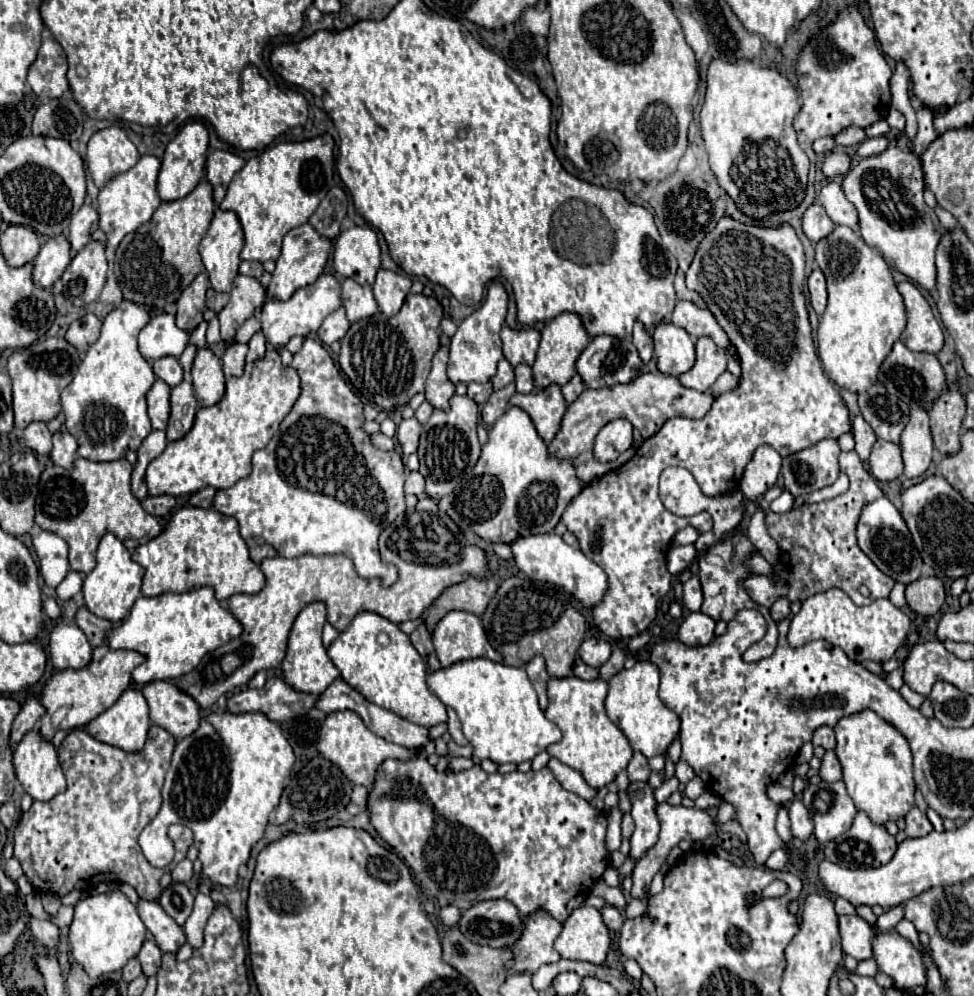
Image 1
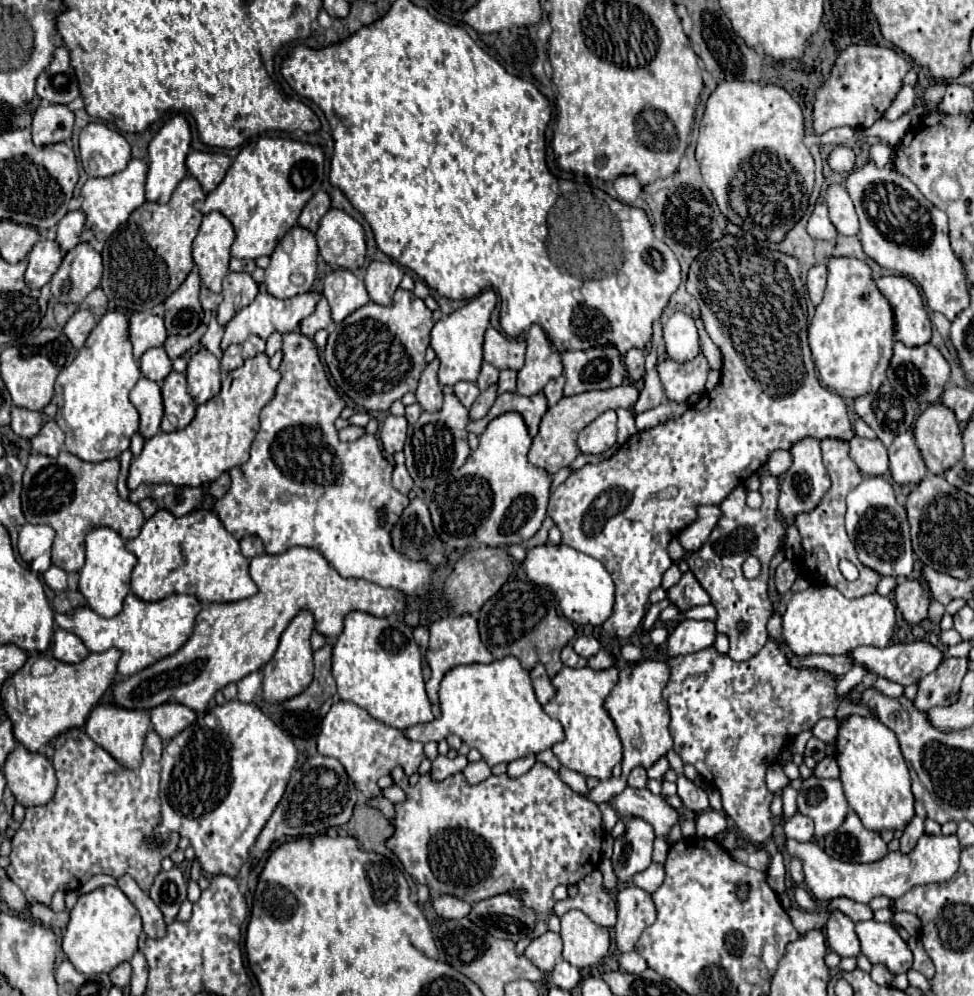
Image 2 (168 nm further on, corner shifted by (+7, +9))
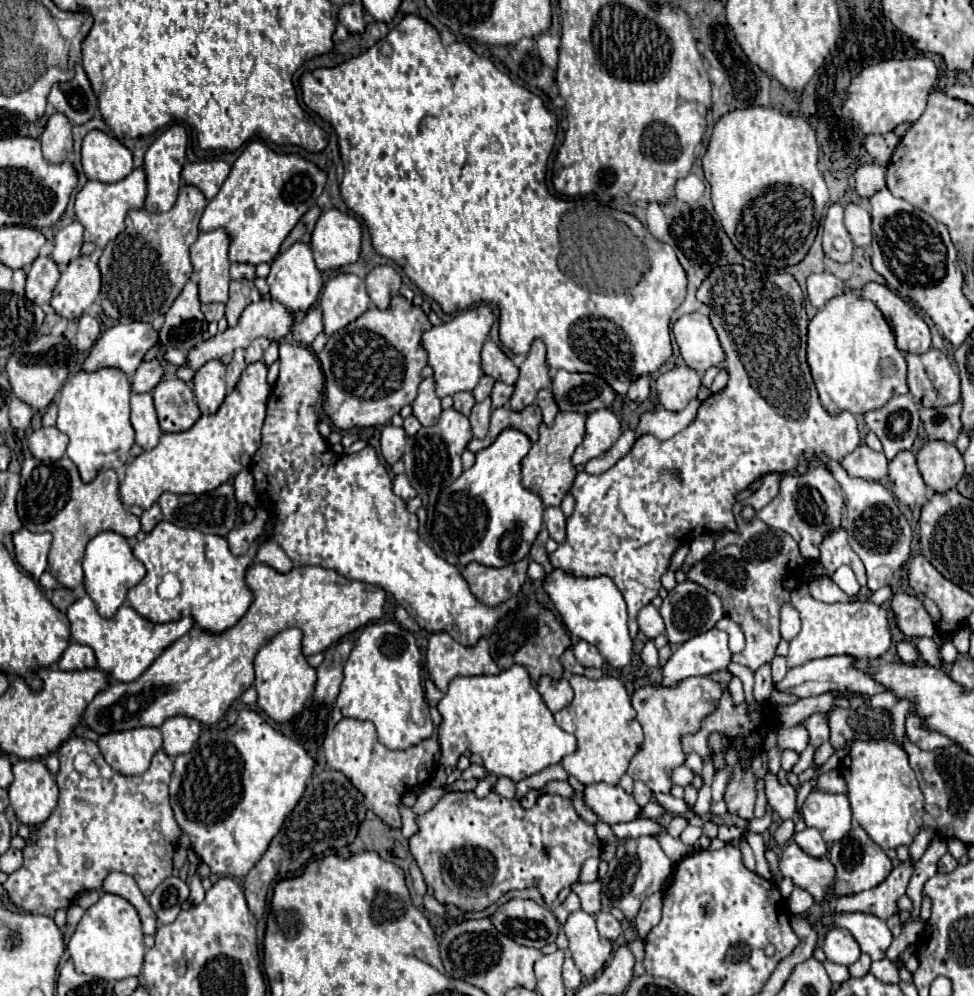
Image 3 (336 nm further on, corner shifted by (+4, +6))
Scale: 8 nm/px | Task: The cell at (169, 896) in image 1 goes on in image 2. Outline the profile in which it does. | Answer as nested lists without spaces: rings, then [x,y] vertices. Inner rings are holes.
[[[173,867],[171,871],[159,871],[155,883],[149,889],[149,895],[163,911],[165,921],[171,923],[175,921],[181,903],[187,899],[187,881],[177,867]]]

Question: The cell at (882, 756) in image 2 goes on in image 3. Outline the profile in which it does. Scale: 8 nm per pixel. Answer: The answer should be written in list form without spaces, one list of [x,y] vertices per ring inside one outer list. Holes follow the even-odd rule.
[[[892,740],[854,742],[850,752],[840,762],[840,772],[848,784],[848,800],[854,820],[882,848],[908,846],[922,828],[924,796],[920,792],[914,770],[908,764],[906,752]]]

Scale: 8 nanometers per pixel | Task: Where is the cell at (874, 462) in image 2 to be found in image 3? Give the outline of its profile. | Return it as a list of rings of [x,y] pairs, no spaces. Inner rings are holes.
[[[860,444],[852,454],[842,460],[842,468],[854,478],[880,482],[888,476],[888,460],[882,452],[870,450],[866,444]]]

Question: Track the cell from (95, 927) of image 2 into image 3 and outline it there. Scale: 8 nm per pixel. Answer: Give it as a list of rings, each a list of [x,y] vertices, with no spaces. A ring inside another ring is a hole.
[[[100,894],[100,900],[90,906],[82,920],[76,926],[68,942],[68,952],[74,960],[74,966],[82,974],[98,976],[102,980],[124,980],[138,976],[144,962],[144,942],[142,942],[142,924],[136,908],[116,894]]]

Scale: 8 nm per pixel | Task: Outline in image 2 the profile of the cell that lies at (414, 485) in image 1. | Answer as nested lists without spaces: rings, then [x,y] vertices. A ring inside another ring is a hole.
[[[395,465],[393,487],[397,491],[401,491],[401,493],[409,493],[413,489],[413,481],[411,481],[411,475],[407,473],[407,467],[405,465]]]

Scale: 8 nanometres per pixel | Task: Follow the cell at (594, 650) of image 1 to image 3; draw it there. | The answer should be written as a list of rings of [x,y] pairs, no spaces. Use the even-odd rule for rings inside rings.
[[[578,642],[574,646],[574,654],[576,654],[576,660],[582,664],[582,666],[592,666],[592,668],[602,668],[604,666],[604,658],[600,656],[600,652],[588,644],[588,642]]]

